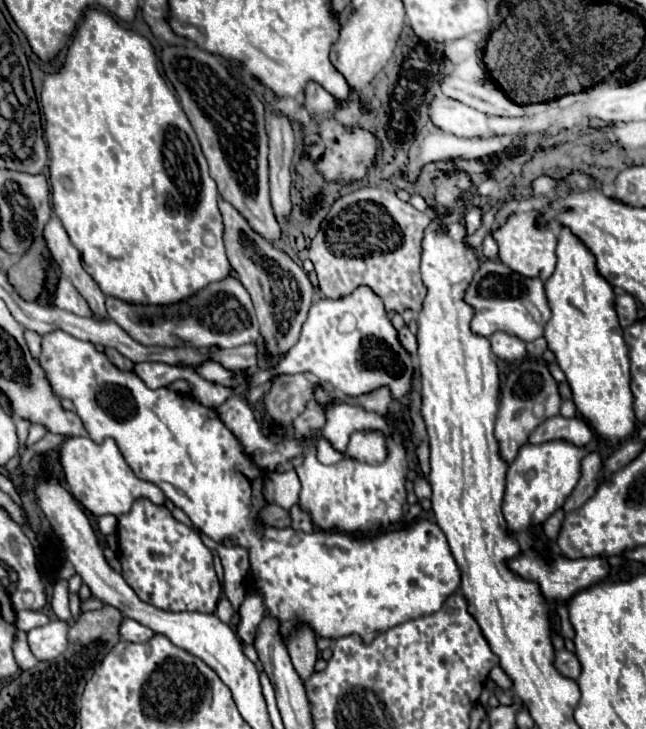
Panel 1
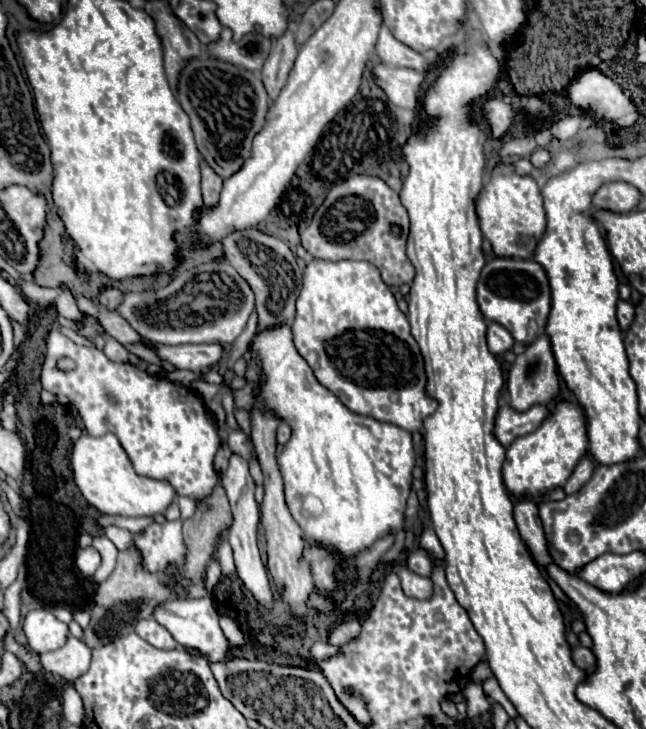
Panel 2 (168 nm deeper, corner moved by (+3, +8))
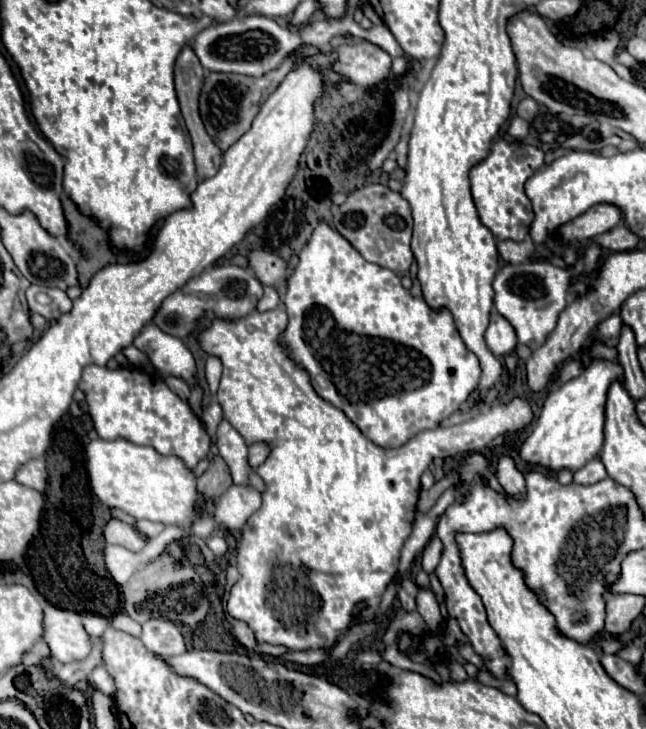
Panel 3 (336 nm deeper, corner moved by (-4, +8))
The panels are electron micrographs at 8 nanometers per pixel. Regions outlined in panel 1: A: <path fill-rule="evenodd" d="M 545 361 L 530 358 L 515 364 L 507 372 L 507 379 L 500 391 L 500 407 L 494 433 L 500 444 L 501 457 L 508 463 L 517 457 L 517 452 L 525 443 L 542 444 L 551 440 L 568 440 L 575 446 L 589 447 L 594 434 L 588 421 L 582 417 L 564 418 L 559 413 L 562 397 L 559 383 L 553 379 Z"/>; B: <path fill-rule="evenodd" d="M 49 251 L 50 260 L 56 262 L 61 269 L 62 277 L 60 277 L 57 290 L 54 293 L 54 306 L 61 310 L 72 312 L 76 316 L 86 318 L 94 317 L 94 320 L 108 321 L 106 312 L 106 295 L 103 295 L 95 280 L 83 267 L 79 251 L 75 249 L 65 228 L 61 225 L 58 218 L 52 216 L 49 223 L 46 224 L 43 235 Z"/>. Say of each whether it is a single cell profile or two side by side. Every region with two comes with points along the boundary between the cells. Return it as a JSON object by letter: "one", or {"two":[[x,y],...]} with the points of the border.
{"A":{"two":[[559,415],[547,417],[527,437],[528,442]]},"B":{"two":[[62,277],[89,304],[94,316]]}}

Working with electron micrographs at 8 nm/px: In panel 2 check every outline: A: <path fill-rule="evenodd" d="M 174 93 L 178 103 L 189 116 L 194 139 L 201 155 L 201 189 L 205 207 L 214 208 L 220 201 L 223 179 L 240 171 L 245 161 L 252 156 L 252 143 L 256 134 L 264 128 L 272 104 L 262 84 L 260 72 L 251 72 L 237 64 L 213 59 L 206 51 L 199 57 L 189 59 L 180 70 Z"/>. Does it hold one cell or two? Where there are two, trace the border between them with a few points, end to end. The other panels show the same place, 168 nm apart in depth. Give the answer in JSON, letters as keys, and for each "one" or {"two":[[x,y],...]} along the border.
{"A":{"two":[[202,160],[213,169],[223,178]]}}

